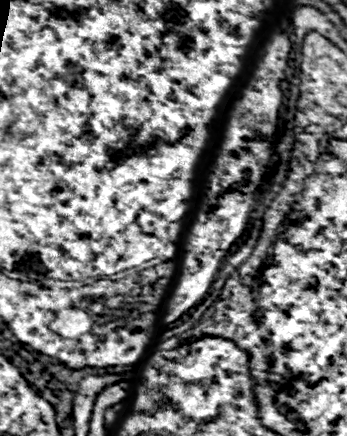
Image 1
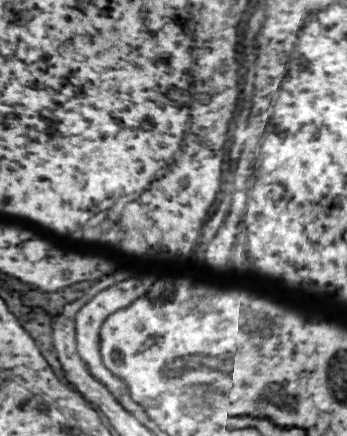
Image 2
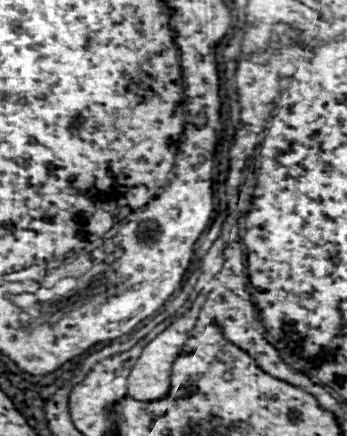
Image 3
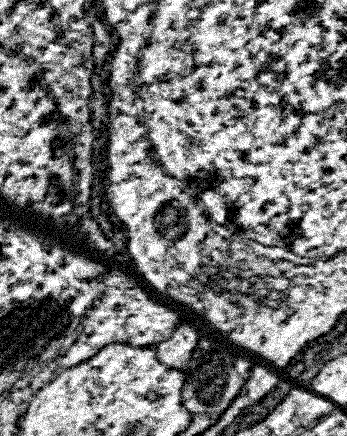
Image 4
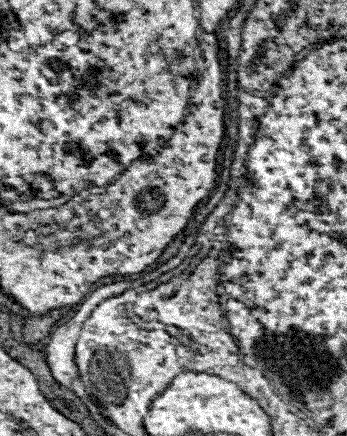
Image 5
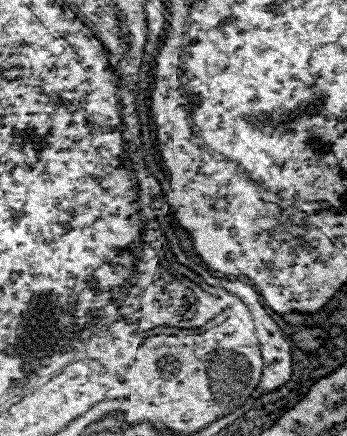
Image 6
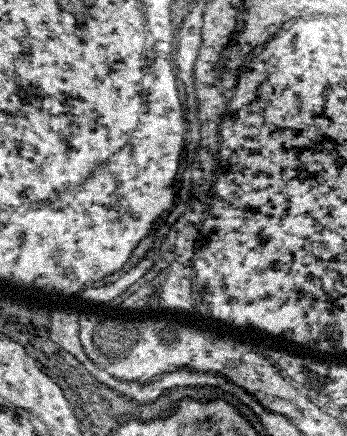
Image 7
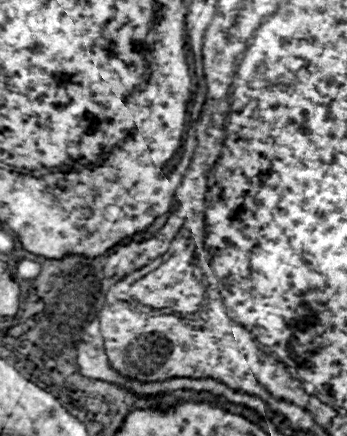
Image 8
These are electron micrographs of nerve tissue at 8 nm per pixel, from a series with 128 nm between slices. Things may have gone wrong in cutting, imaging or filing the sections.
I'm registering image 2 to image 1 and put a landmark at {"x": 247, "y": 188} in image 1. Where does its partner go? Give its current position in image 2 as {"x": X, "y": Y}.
{"x": 224, "y": 152}

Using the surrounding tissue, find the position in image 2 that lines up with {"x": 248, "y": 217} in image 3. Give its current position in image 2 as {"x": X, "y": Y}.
{"x": 234, "y": 231}

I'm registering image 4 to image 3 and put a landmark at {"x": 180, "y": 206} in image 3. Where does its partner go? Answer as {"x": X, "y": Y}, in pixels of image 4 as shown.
{"x": 137, "y": 193}

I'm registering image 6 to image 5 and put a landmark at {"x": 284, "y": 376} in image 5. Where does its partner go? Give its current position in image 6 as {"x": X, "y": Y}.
{"x": 62, "y": 342}

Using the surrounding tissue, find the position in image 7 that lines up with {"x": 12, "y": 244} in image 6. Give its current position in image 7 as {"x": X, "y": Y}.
{"x": 326, "y": 286}

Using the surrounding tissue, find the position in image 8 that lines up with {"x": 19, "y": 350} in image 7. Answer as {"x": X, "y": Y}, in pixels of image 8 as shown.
{"x": 38, "y": 383}

